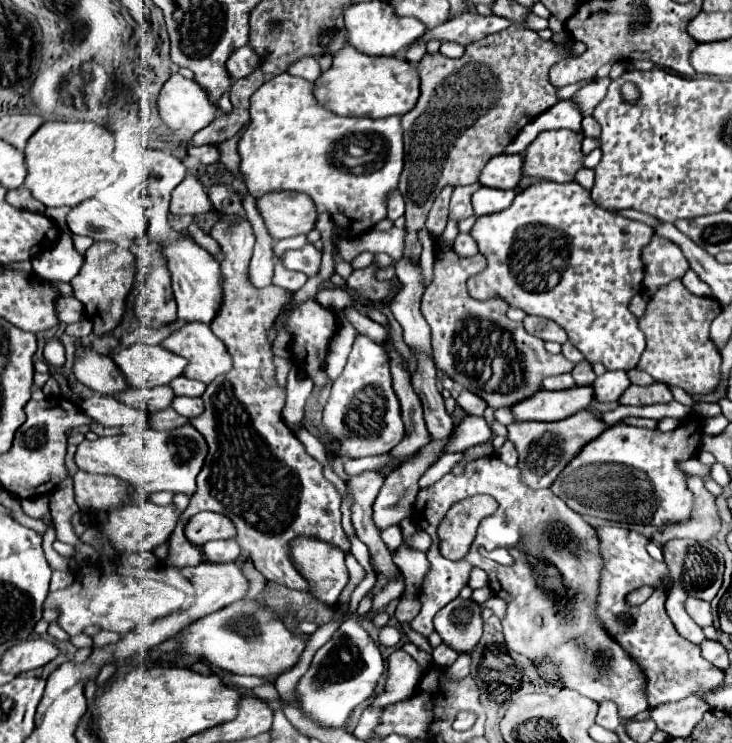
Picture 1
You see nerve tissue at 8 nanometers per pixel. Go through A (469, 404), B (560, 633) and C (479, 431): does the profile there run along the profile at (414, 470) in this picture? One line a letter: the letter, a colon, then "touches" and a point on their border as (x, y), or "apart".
A: apart
B: touches (413, 502)
C: touches (444, 447)

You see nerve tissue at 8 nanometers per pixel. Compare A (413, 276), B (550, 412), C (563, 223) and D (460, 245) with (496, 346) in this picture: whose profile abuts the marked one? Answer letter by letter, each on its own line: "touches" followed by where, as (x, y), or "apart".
A: touches (427, 323)
B: touches (527, 398)
C: touches (477, 274)
D: touches (461, 256)

